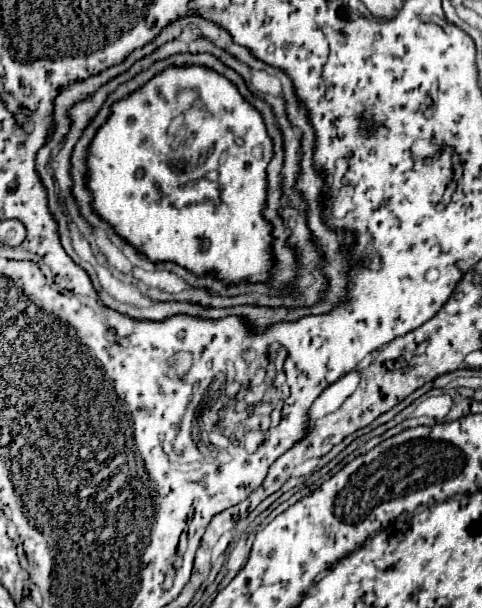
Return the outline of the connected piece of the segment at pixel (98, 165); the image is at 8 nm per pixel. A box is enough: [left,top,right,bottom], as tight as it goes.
[86,66,276,286]

